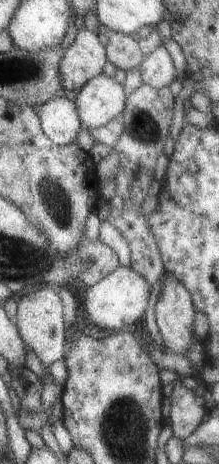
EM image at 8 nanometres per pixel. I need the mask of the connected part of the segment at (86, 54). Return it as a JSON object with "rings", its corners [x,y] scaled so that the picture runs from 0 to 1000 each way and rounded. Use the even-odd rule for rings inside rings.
{"rings":[[[365,63],[279,131],[292,194],[361,198],[420,168],[466,159],[493,136],[489,99],[443,69]]]}

